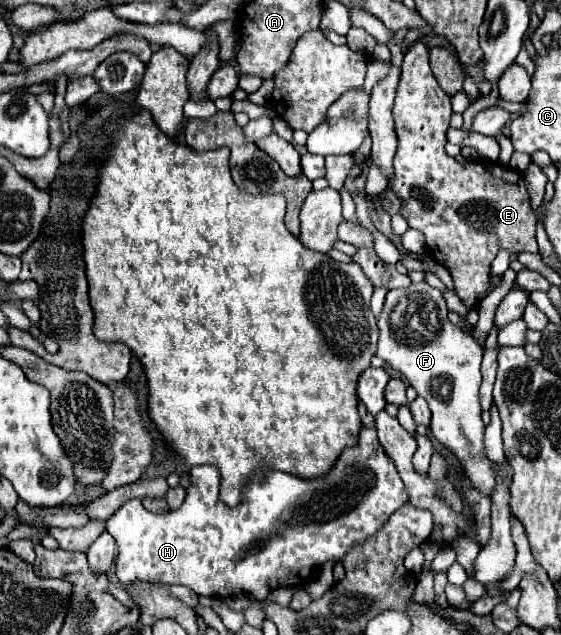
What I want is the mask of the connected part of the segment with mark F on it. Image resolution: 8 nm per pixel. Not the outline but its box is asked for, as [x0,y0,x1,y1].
[377,282,497,496]

